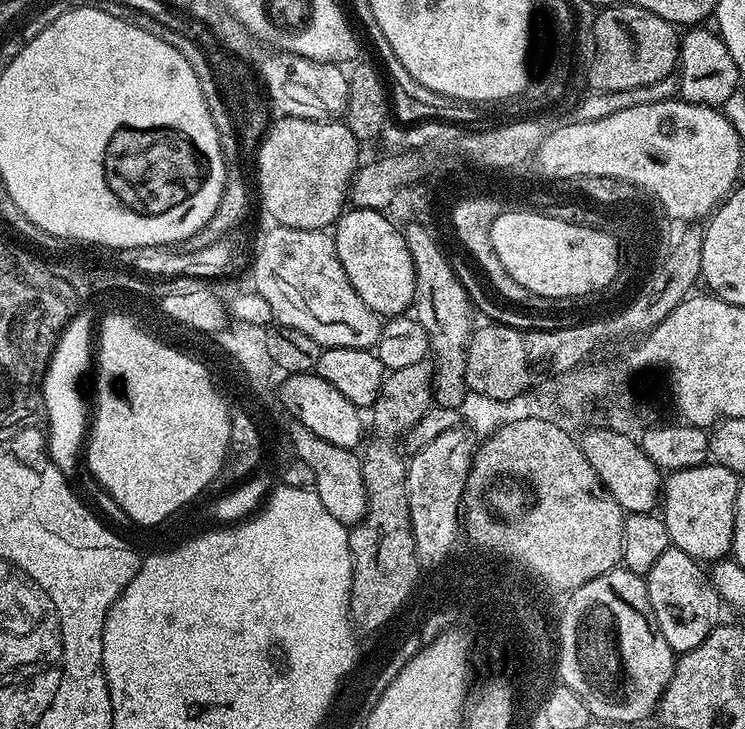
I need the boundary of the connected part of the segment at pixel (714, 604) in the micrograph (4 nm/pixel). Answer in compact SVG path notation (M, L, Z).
M668 547L654 562L654 566L650 566L644 585L650 594L650 606L654 610L658 630L662 630L662 638L666 638L673 653L689 652L694 650L694 646L702 646L702 642L706 642L706 638L716 629L717 624L721 623L722 601L714 590L712 579L706 571L705 565L682 550Z

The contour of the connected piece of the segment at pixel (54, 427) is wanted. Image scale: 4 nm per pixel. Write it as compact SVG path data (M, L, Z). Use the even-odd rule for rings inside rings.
M91 315L78 316L73 324L64 328L44 375L47 387L44 390L42 412L45 417L48 415L48 424L46 423L48 449L54 467L65 474L72 474L76 463L79 460L81 463L82 449L86 444L86 433L90 428L90 408L84 405L84 396L80 393L80 379L83 378L87 368L89 371L94 360L93 334L93 317Z

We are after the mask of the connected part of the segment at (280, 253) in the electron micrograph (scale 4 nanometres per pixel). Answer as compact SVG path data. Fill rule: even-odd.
M297 228L272 229L260 240L255 254L250 260L250 273L254 290L266 302L270 302L272 318L276 324L290 326L294 330L302 330L302 334L310 334L321 349L325 348L367 348L375 349L380 337L382 317L370 310L362 298L358 298L358 290L350 286L350 278L346 278L346 270L342 270L342 262L338 262L336 237L328 230L298 230Z

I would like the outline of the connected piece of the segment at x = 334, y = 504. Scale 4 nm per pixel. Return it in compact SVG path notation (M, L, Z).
M300 425L296 428L296 445L303 451L302 460L310 470L314 470L314 490L318 498L322 498L322 506L332 517L338 518L346 526L357 524L366 514L366 486L360 469L361 457L351 448L334 446L334 442L326 442L318 438L306 426Z

